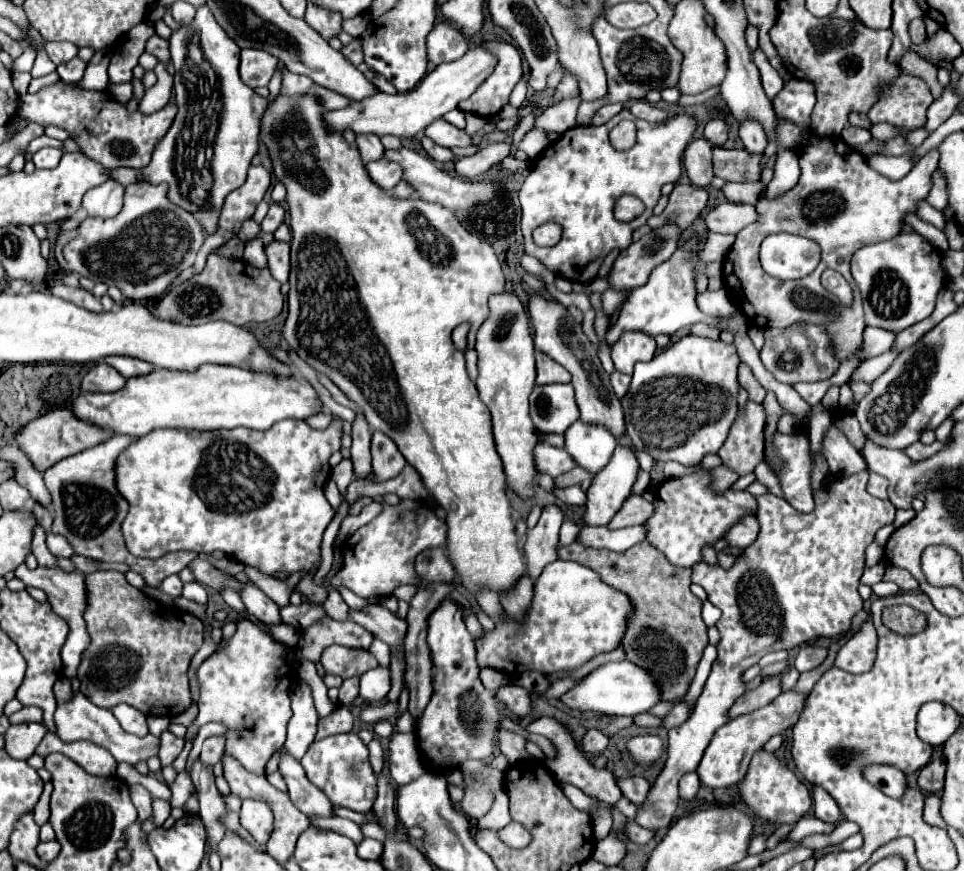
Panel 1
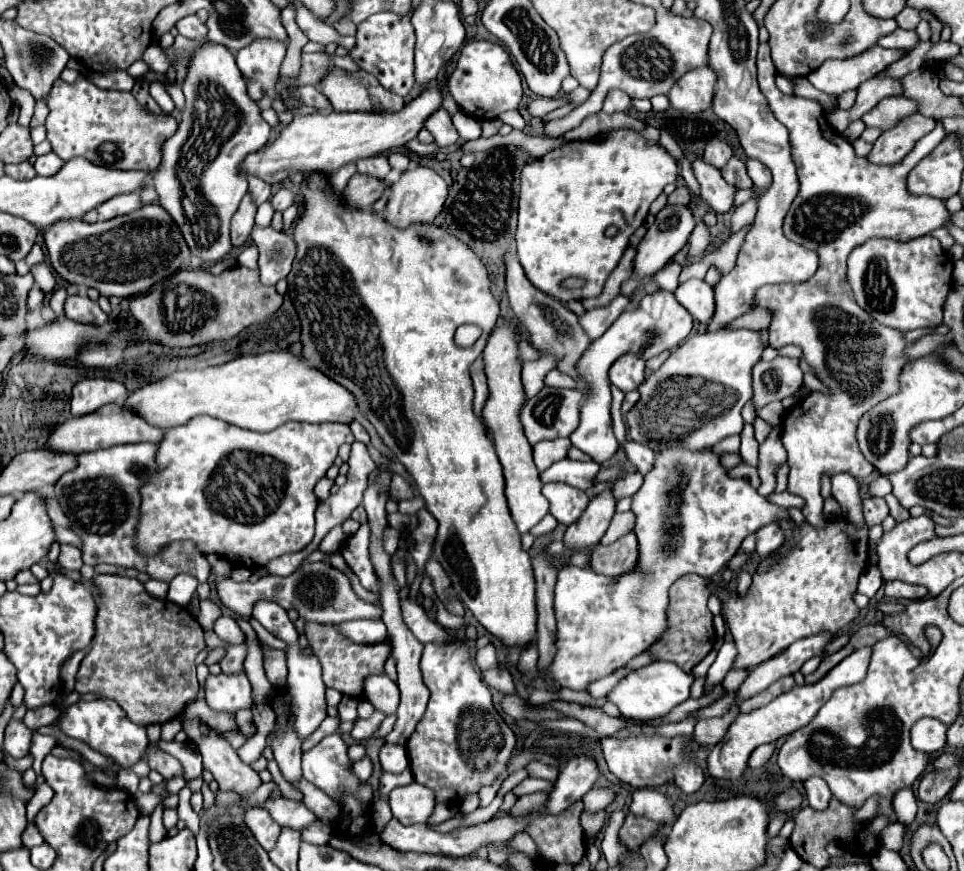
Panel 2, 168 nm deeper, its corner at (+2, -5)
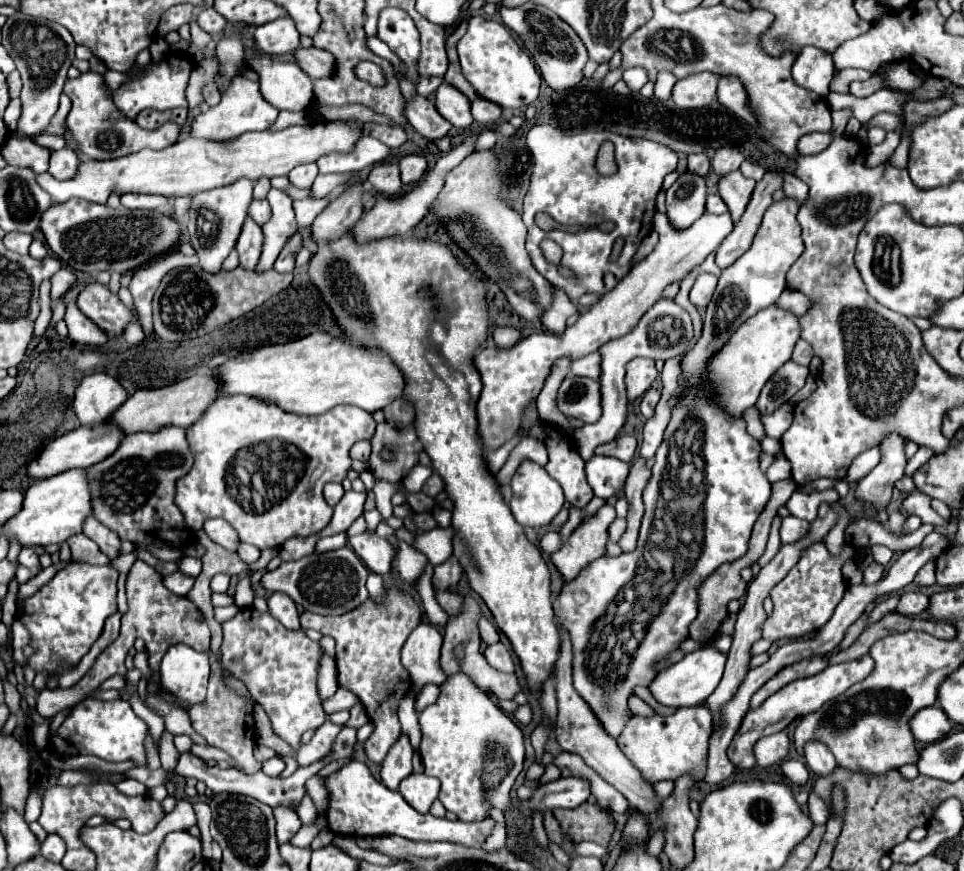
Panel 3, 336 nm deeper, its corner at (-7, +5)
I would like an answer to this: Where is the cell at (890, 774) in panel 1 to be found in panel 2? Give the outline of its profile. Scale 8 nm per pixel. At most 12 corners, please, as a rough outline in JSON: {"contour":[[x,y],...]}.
{"contour":[[909,788],[893,798],[893,810],[901,824],[911,824],[917,800]]}

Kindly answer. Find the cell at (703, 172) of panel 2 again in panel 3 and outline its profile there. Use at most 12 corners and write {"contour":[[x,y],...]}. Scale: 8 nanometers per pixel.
{"contour":[[740,170],[718,180],[718,194],[734,222],[742,216],[756,182]]}

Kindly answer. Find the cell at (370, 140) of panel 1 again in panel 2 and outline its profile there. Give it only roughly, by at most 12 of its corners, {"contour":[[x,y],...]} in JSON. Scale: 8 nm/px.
{"contour":[[385,156],[357,160],[357,172],[387,180]]}

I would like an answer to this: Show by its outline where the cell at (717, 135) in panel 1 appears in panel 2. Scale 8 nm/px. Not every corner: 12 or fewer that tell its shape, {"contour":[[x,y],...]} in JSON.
{"contour":[[719,138],[709,140],[703,160],[721,168],[733,152],[729,144]]}

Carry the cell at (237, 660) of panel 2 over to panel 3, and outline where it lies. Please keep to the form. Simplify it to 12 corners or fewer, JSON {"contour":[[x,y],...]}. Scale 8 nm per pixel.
{"contour":[[270,612],[222,628],[222,664],[298,750],[326,720],[318,642]]}

